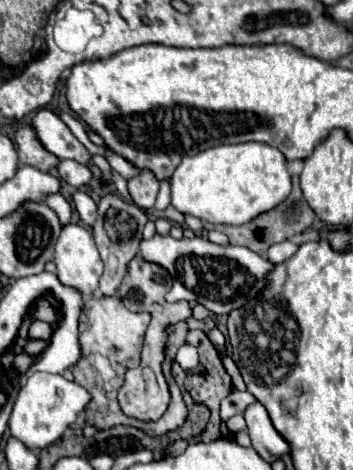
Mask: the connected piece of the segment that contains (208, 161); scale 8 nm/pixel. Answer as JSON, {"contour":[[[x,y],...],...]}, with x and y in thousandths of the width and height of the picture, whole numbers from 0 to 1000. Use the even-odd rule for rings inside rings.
{"contour":[[[686,302],[686,306],[623,306],[561,323],[555,332],[527,332],[482,379],[487,400],[487,438],[516,455],[544,455],[595,477],[691,477],[754,451],[759,443],[788,438],[822,409],[822,370],[810,362],[810,340],[799,323],[776,311],[742,302]]]}

